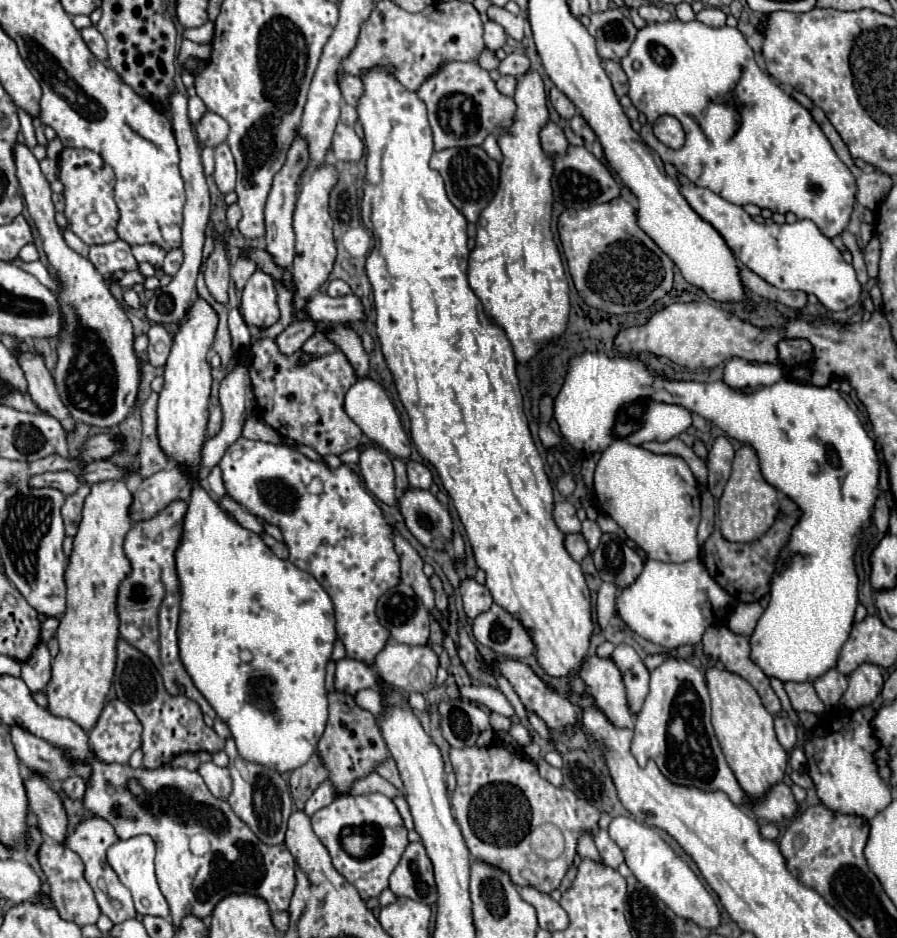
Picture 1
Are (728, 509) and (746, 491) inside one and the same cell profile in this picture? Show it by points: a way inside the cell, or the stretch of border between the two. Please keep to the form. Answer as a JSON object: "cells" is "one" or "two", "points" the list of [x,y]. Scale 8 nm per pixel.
{"cells":"one","points":[[735,496]]}

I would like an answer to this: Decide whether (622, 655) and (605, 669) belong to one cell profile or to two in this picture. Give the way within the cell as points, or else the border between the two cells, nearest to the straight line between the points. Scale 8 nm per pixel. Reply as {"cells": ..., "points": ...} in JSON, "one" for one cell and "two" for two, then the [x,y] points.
{"cells":"two","points":[[611,657],[611,660],[615,662],[623,677],[629,710],[631,714],[636,715]]}

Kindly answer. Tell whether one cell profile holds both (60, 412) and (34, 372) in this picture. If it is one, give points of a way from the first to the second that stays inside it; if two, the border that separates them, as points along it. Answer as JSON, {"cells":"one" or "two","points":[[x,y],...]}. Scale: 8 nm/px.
{"cells":"one","points":[[43,381]]}

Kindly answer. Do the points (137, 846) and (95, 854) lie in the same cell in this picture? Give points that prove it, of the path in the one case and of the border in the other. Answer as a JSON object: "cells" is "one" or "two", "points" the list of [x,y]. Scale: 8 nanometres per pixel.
{"cells":"two","points":[[120,839],[107,850],[107,862],[117,873],[119,880],[131,891],[132,895]]}

